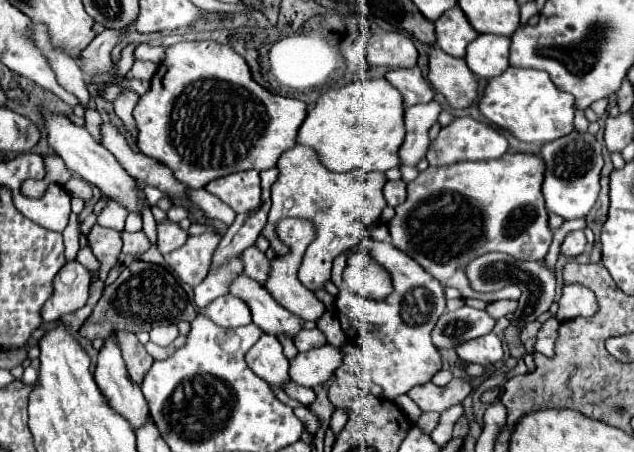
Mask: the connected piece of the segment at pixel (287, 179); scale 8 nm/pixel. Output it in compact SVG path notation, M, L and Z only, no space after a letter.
M292 147L278 159L278 181L272 185L272 209L268 215L268 223L262 229L262 237L268 239L270 249L276 255L286 255L286 247L276 239L274 227L276 221L284 217L304 217L312 219L320 229L318 239L310 243L300 263L300 281L310 291L320 291L332 281L332 263L342 251L352 251L366 237L366 229L376 225L382 209L386 207L386 199L382 195L382 187L386 183L384 173L364 173L364 171L348 171L334 173L320 165L316 153L310 147Z

